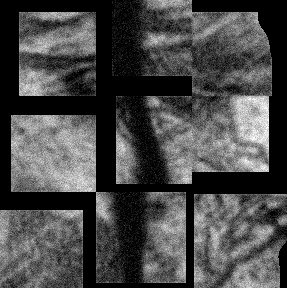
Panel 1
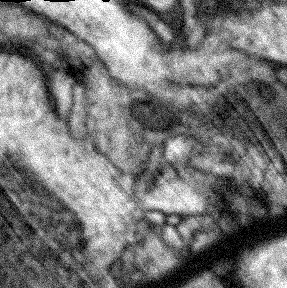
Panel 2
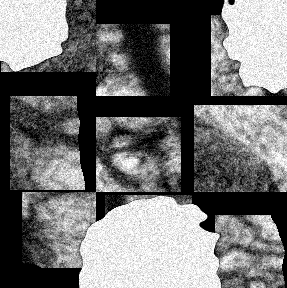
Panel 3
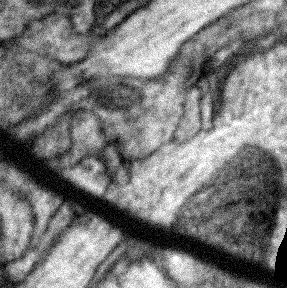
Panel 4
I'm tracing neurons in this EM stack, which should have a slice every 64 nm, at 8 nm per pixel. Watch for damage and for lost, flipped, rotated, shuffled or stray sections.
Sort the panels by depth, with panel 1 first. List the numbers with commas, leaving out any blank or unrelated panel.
1, 3, 2, 4

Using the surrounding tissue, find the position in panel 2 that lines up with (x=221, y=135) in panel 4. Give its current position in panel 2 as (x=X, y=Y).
(x=44, y=138)

